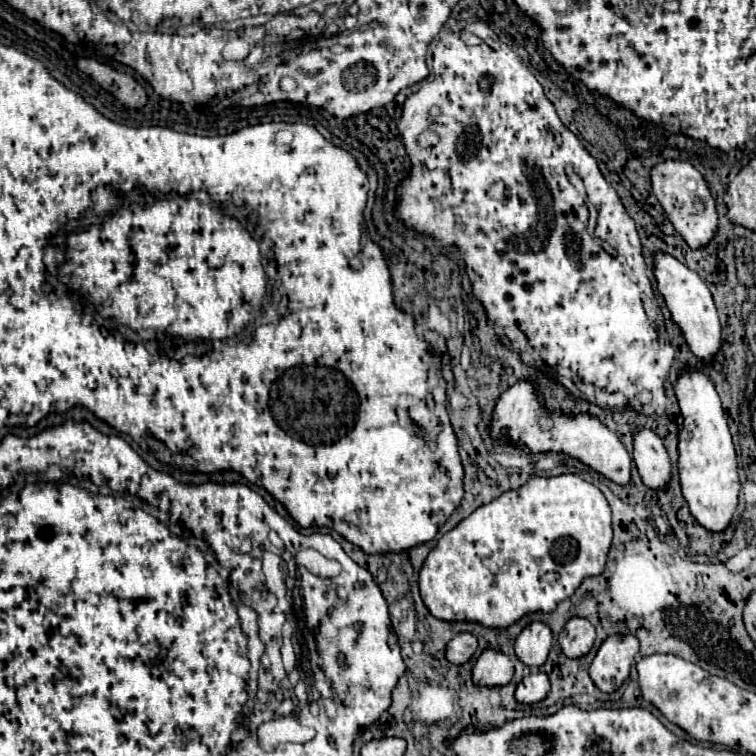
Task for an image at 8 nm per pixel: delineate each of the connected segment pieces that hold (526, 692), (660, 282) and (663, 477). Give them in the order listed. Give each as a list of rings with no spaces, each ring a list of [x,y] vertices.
[[[533,671],[527,677],[523,677],[521,683],[517,685],[515,699],[519,703],[531,705],[545,699],[547,693],[549,693],[549,677],[543,671]]]
[[[663,251],[653,255],[653,273],[657,279],[657,289],[665,297],[665,303],[673,315],[673,321],[681,327],[689,349],[699,359],[711,361],[713,355],[721,347],[721,325],[719,325],[719,317],[717,317],[717,309],[715,309],[711,291],[707,289],[705,281],[695,271],[685,267],[679,259],[675,259],[673,255],[663,253]]]
[[[649,429],[633,433],[633,461],[643,483],[651,489],[663,489],[671,477],[671,465],[661,439]]]

